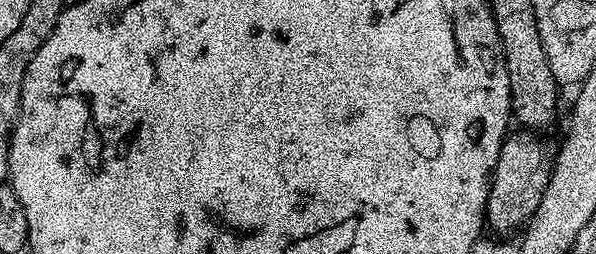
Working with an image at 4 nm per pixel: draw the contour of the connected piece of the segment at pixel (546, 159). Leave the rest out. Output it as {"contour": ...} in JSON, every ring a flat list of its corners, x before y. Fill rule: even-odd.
{"contour":[[532,132,509,133,505,138,496,166,492,170,492,187,488,193,486,222,496,230,516,230,527,223,533,212,542,204,544,189,552,174,553,155]]}

